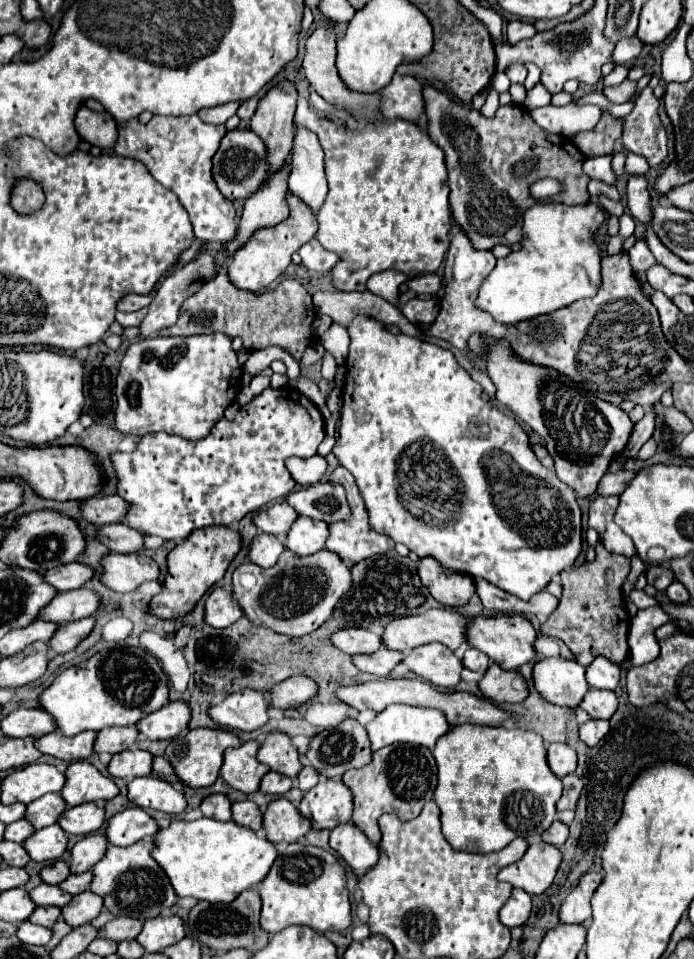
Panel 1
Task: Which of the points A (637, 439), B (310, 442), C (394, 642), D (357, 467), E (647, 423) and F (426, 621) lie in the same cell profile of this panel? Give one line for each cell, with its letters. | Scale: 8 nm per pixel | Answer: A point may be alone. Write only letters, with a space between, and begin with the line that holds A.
A E
B
C F
D

